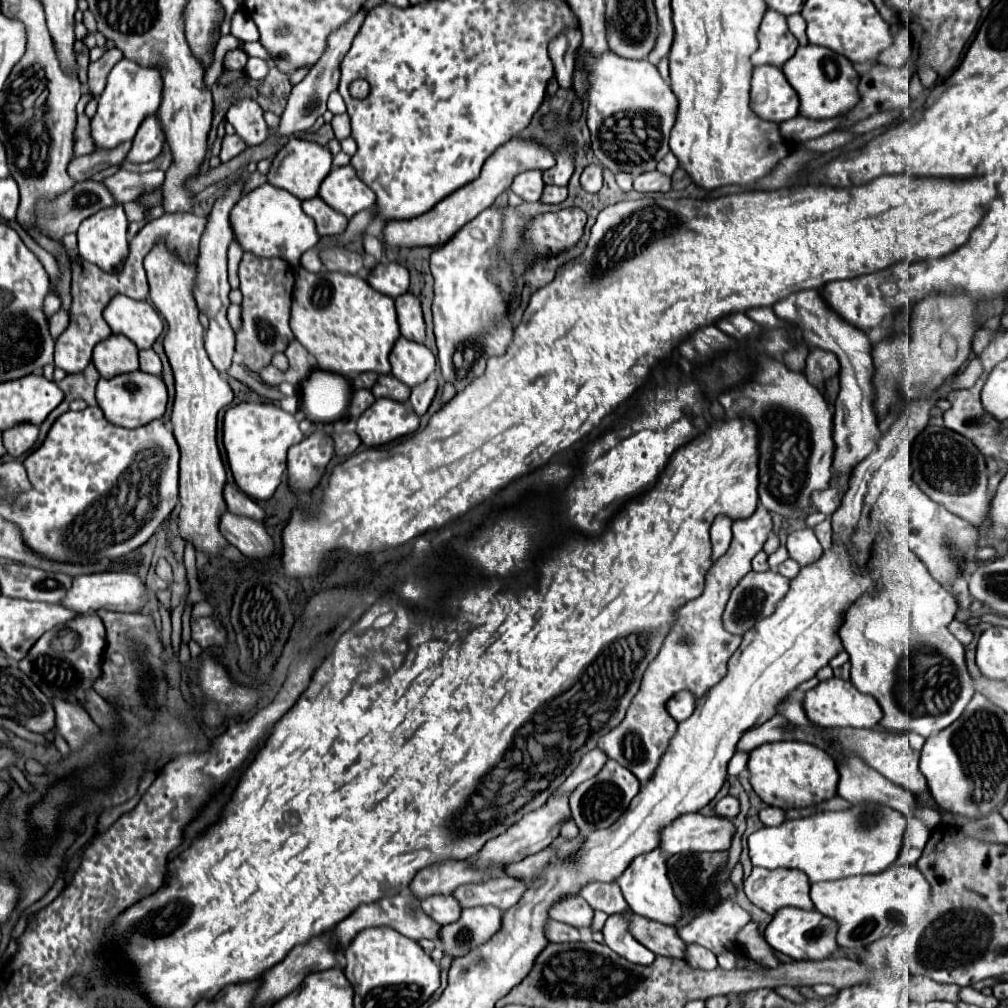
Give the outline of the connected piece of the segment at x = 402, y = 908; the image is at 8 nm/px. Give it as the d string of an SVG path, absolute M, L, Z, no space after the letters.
M403 892L403 894L397 894L395 898L381 898L381 902L373 902L373 904L367 904L367 906L359 906L359 910L355 910L353 914L349 914L335 928L337 944L341 948L345 948L355 938L357 932L361 932L365 928L371 928L371 926L389 926L389 928L395 928L397 932L401 932L403 936L407 936L411 940L427 938L427 940L433 940L439 946L441 944L439 942L439 930L441 930L441 926L437 922L431 922L431 918L427 918L427 914L423 914L423 910L419 906L419 900L415 896L413 898L411 896L413 896L411 892Z

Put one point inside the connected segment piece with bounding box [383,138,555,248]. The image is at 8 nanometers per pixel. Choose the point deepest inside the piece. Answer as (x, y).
(435, 227)

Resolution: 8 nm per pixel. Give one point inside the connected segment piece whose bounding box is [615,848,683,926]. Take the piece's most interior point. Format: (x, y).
(645, 886)

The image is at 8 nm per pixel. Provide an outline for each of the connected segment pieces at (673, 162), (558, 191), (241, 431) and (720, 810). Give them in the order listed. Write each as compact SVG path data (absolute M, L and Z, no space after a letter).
M671 152L663 160L659 160L659 164L657 164L657 170L667 176L671 176L675 172L675 168L677 168L677 158Z
M545 186L541 194L543 204L559 204L565 198L567 198L567 188L561 188L561 186Z
M243 402L225 412L223 446L235 484L253 500L269 500L287 470L287 450L301 442L303 434L293 414L271 402Z
M725 796L717 802L715 806L717 814L719 816L725 816L725 818L735 818L739 814L739 800L735 796Z

